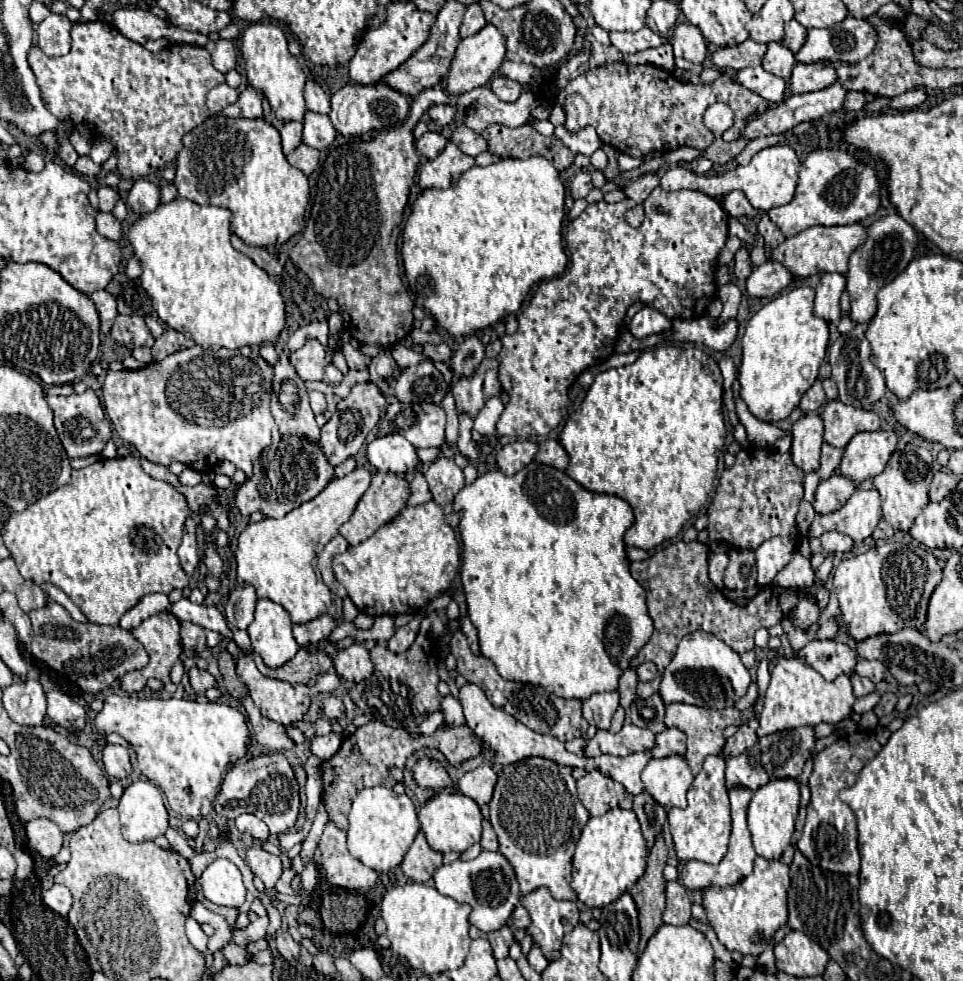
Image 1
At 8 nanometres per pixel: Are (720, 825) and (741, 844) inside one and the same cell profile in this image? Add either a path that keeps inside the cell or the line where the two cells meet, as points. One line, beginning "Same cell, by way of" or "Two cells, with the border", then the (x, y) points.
Two cells, with the border (687, 862), (699, 860), (708, 864), (719, 864), (727, 854), (732, 831), (728, 789)

